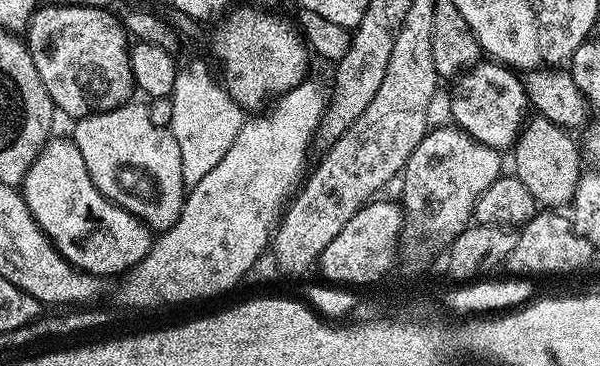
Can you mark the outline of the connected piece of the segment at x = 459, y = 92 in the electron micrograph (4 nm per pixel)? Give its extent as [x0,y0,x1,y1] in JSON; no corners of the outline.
[450,61,529,148]

